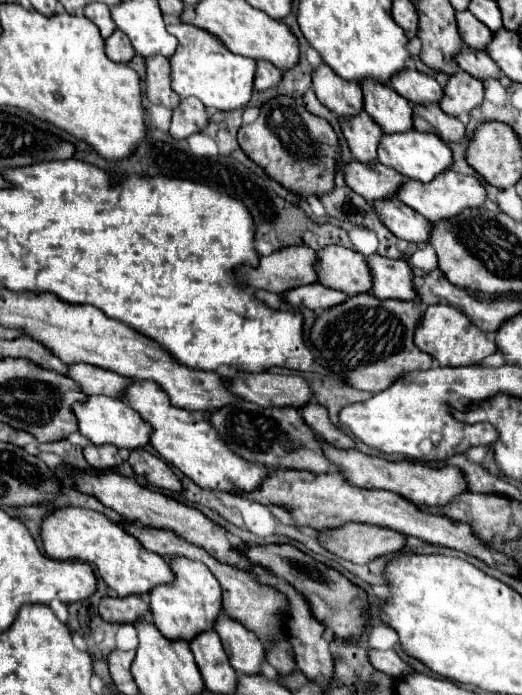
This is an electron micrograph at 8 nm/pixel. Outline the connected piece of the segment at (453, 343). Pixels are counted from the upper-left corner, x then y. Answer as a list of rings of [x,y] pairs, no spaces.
[[[447,304],[427,306],[423,314],[423,322],[415,330],[415,344],[423,352],[431,354],[441,366],[479,364],[485,356],[491,356],[493,352],[497,352],[497,344],[493,336],[481,332],[475,324],[471,324],[471,320],[459,308],[453,308]]]

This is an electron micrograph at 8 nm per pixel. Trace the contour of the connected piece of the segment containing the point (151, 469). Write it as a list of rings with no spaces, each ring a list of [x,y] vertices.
[[[133,450],[129,454],[129,464],[137,478],[145,478],[147,484],[159,490],[169,490],[169,492],[183,492],[183,486],[179,478],[173,474],[173,470],[157,456],[153,456],[147,450]]]

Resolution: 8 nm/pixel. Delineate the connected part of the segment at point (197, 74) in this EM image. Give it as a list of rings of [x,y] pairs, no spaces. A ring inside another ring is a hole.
[[[173,22],[167,30],[179,40],[175,54],[169,58],[171,64],[171,88],[181,96],[195,96],[207,108],[215,110],[237,110],[243,108],[253,94],[255,60],[229,52],[215,36],[195,28],[191,24]]]

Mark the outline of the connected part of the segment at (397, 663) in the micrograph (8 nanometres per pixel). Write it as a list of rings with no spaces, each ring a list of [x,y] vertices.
[[[369,648],[367,654],[369,654],[369,662],[371,662],[371,666],[373,666],[375,670],[385,672],[385,674],[389,674],[389,676],[393,676],[393,678],[405,676],[407,672],[411,672],[411,666],[405,664],[405,662],[397,656],[397,652],[395,652],[393,648],[389,648],[389,650]]]

